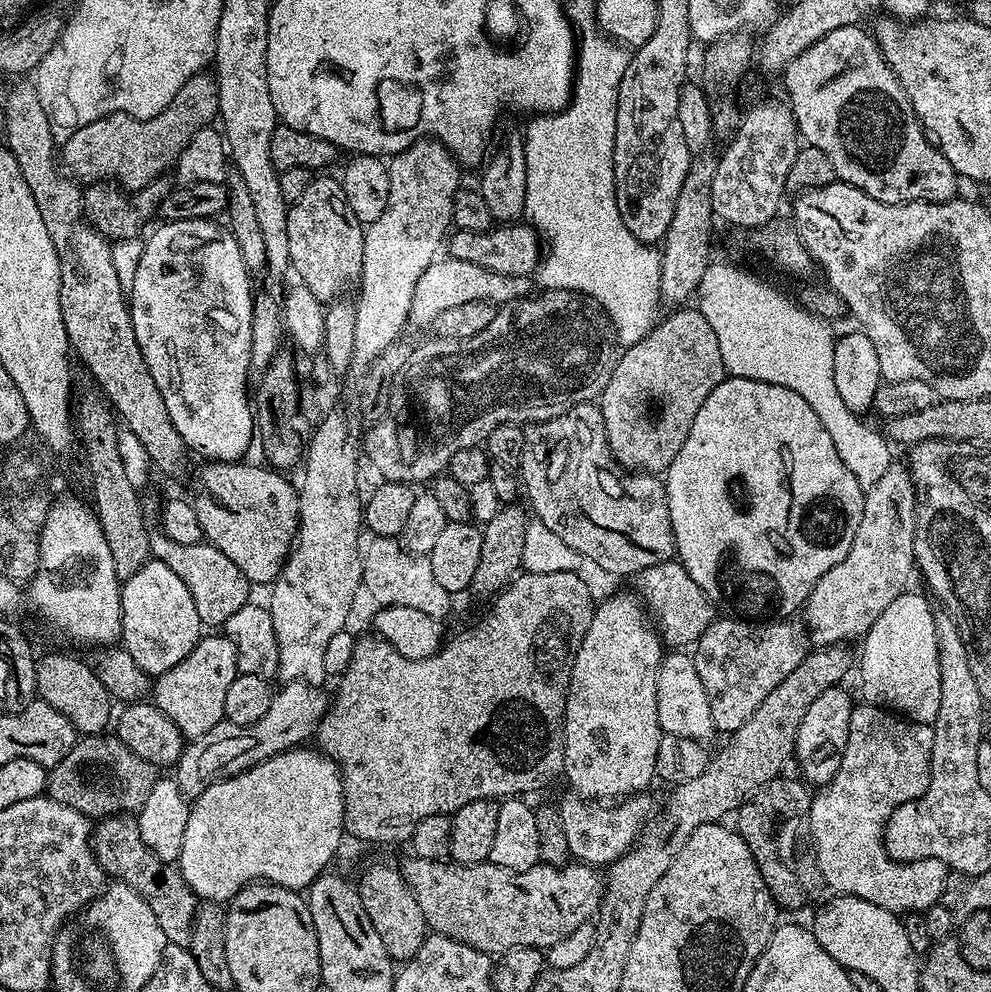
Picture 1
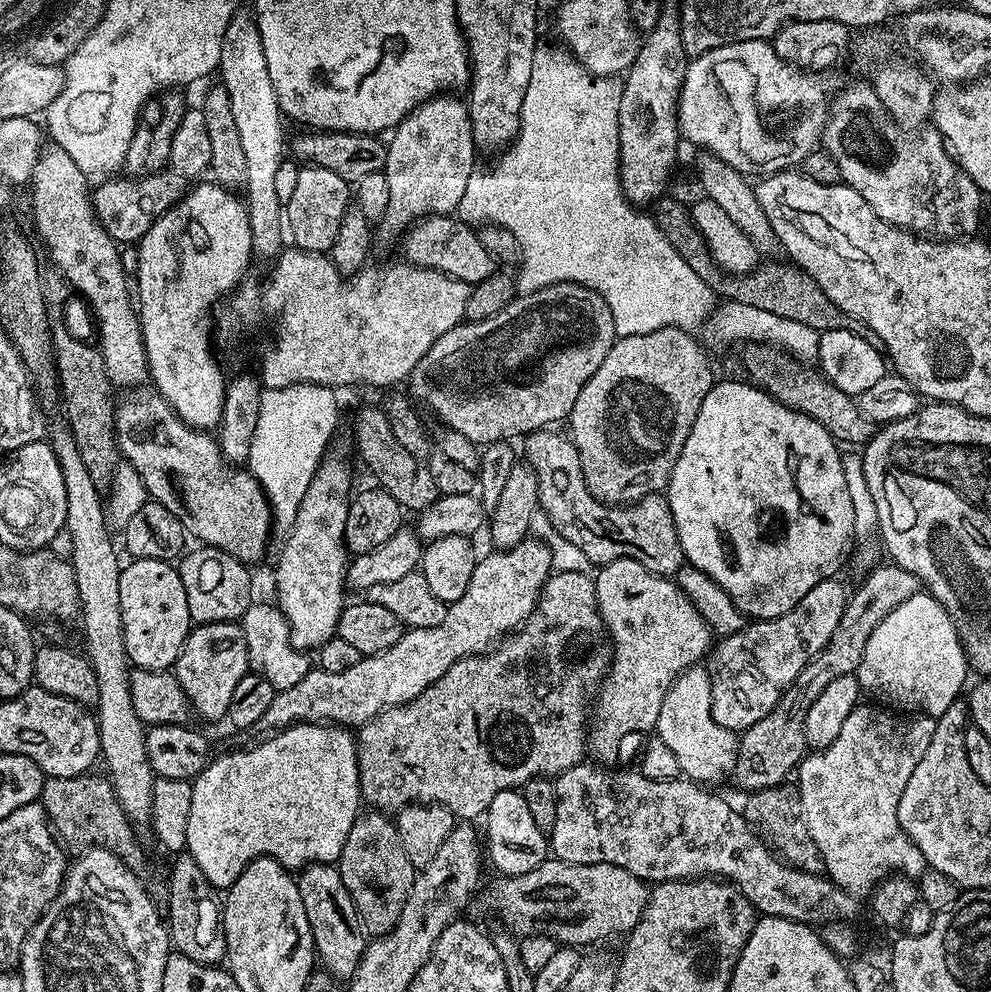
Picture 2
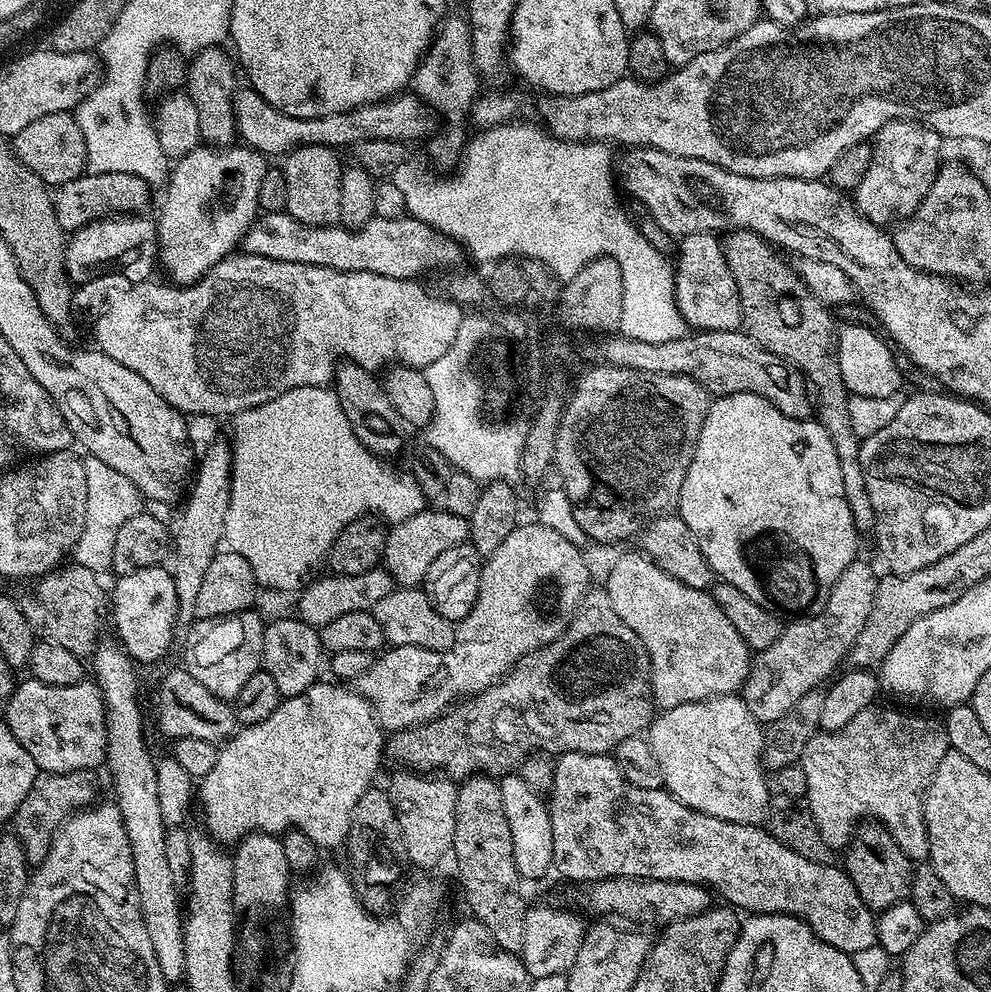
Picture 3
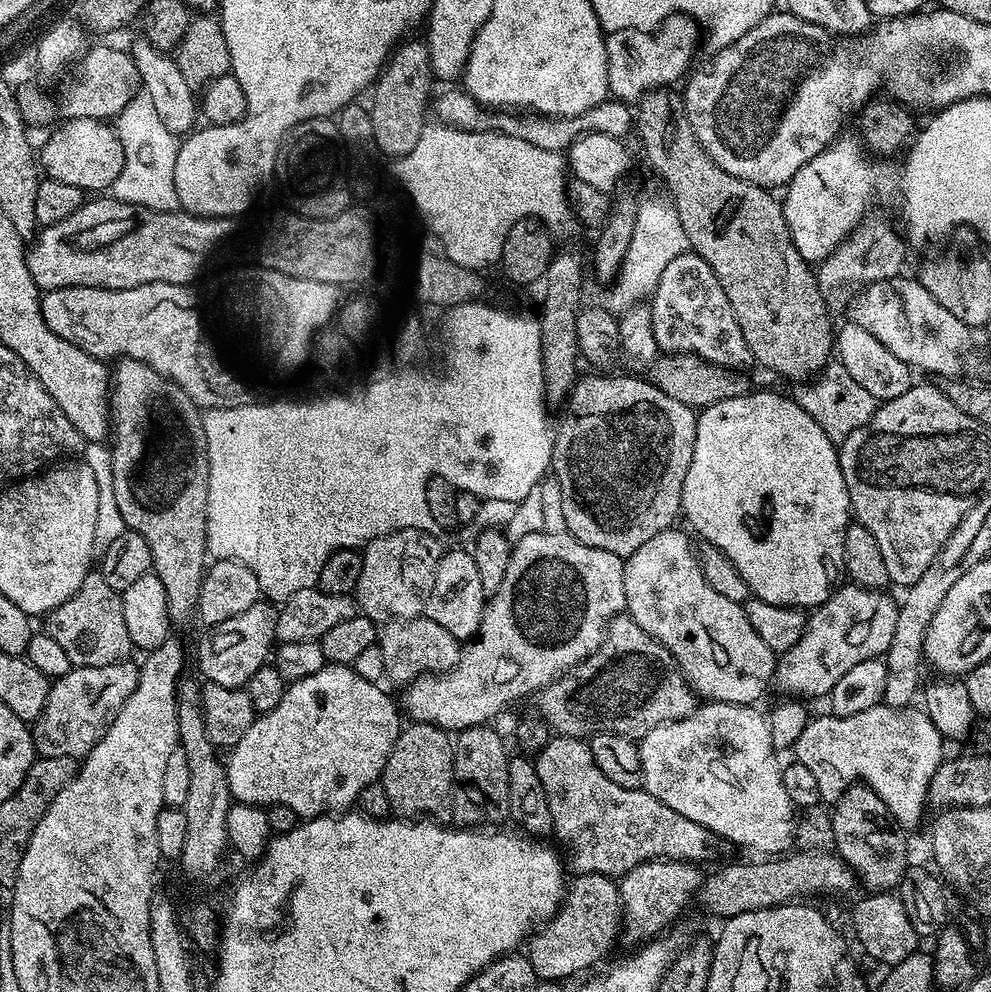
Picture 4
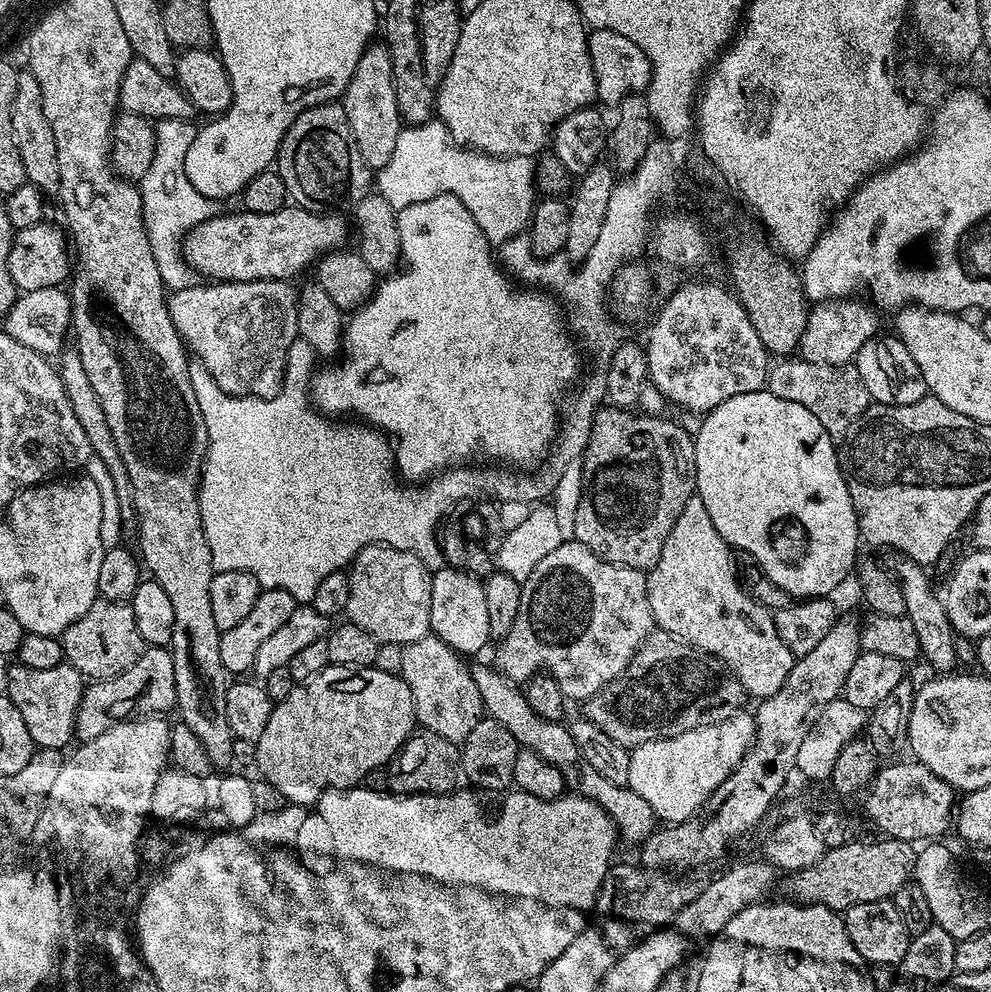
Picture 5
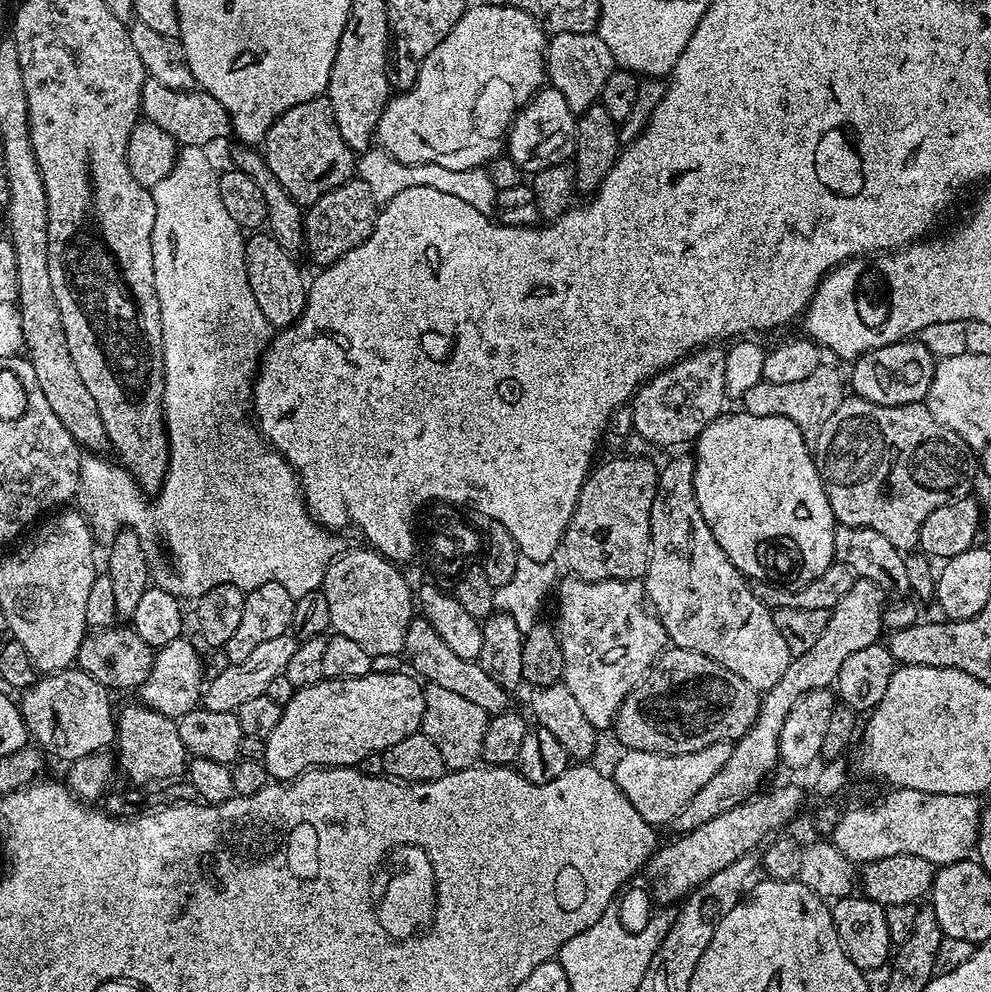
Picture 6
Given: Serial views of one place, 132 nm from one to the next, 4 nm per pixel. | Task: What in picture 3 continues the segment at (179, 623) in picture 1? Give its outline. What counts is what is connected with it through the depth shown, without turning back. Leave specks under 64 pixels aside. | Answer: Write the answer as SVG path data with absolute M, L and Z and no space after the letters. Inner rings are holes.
M167 567L143 568L134 570L134 574L126 574L115 581L116 589L110 592L110 620L116 623L118 643L137 665L152 664L160 660L168 652L172 639L178 635L176 615L178 614L178 594L174 590L174 578Z

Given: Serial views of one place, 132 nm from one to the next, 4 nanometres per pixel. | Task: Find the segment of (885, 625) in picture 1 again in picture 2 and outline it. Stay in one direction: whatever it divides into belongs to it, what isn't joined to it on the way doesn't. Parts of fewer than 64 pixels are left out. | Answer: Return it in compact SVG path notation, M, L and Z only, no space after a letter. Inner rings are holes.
M917 594L895 608L877 626L874 634L870 634L870 638L864 641L864 656L854 675L860 681L861 689L873 696L873 701L904 714L939 718L961 699L960 691L968 680L968 672L970 673L970 661L964 651L960 632L956 629L956 621L932 595Z

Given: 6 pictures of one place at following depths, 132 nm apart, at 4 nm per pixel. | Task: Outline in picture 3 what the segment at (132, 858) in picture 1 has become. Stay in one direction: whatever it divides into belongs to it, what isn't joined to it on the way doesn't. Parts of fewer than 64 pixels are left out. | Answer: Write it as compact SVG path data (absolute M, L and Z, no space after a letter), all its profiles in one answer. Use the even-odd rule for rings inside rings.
M91 768L73 772L40 772L36 775L34 786L30 786L26 799L10 821L11 831L23 844L24 855L33 865L41 864L46 858L60 825L73 812L89 807L97 799L96 775Z

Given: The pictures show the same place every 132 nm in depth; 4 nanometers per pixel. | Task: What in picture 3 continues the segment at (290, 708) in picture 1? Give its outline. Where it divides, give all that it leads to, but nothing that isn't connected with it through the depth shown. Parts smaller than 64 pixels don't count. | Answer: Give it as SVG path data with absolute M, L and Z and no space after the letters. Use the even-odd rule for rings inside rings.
M533 522L517 523L514 530L481 563L480 585L474 606L466 618L456 624L456 637L444 652L426 650L418 646L392 646L375 657L368 670L354 681L354 691L367 700L380 719L380 727L389 733L403 728L417 728L444 715L453 704L477 696L507 674L523 656L529 656L548 644L555 644L575 616L590 588L588 564L581 549L576 548L562 534L550 526Z

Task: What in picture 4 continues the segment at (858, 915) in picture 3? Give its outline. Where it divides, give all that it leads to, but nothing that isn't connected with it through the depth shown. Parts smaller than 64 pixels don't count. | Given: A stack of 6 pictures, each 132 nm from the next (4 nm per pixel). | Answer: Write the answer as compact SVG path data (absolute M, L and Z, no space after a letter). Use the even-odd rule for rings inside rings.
M553 735L549 744L534 756L534 763L538 778L542 778L542 790L546 790L546 802L550 802L552 832L560 839L559 847L566 853L573 873L619 878L642 862L682 860L685 864L700 866L703 860L710 859L716 852L718 837L706 826L698 826L698 822L682 818L678 810L670 810L666 802L658 802L658 798L645 792L643 787L627 788L618 786L618 782L610 782L610 778L598 770L591 747L581 737Z

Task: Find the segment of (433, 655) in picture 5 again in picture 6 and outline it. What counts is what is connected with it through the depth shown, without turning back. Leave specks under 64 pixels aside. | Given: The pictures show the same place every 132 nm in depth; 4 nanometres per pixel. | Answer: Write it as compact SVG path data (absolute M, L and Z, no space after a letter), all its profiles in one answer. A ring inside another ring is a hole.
M433 682L424 688L424 710L422 730L430 738L434 738L448 768L453 772L460 772L464 768L477 767L484 754L490 713L482 706L454 694L454 690L446 690L446 686Z

